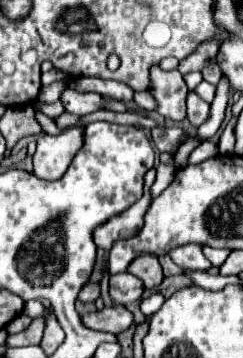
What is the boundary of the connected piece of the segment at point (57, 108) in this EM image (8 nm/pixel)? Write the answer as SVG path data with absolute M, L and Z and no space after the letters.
M58 101L58 103L52 103L52 105L44 105L44 103L42 103L40 111L42 111L44 115L48 115L50 119L58 119L62 113L66 113L66 109L64 109L62 101Z

